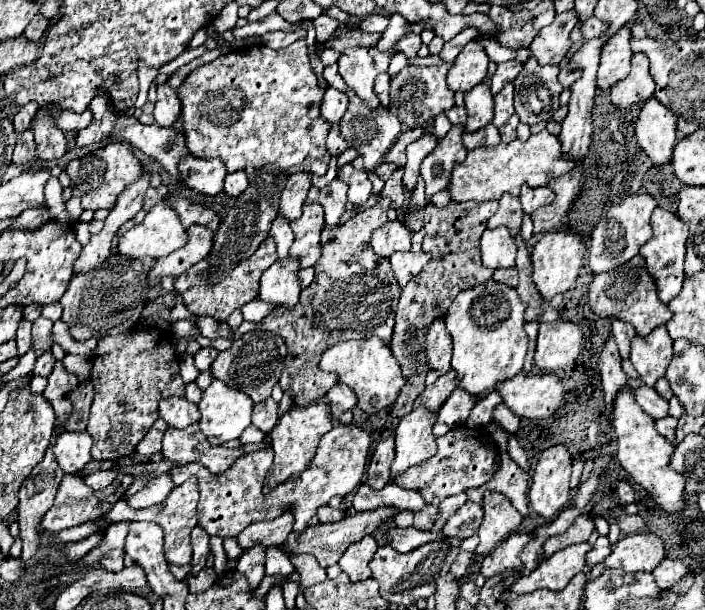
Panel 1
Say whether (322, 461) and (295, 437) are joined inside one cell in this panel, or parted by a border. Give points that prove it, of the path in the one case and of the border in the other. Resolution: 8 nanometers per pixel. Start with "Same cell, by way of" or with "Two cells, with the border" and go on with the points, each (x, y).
Two cells, with the border (285, 481), (308, 468), (308, 463), (311, 463), (312, 457), (316, 454), (320, 439), (334, 427), (335, 421)

